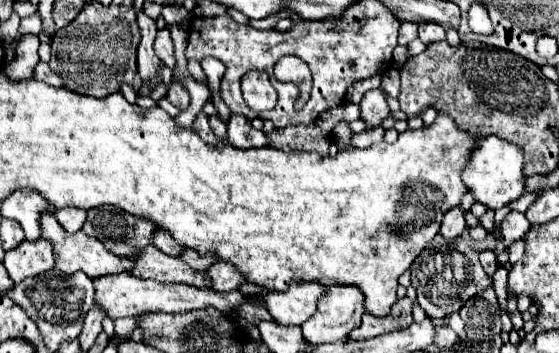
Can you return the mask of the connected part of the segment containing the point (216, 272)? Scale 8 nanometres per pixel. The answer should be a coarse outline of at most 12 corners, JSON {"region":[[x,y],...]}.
{"region":[[215,263],[207,271],[215,291],[235,291],[247,283],[231,263]]}

